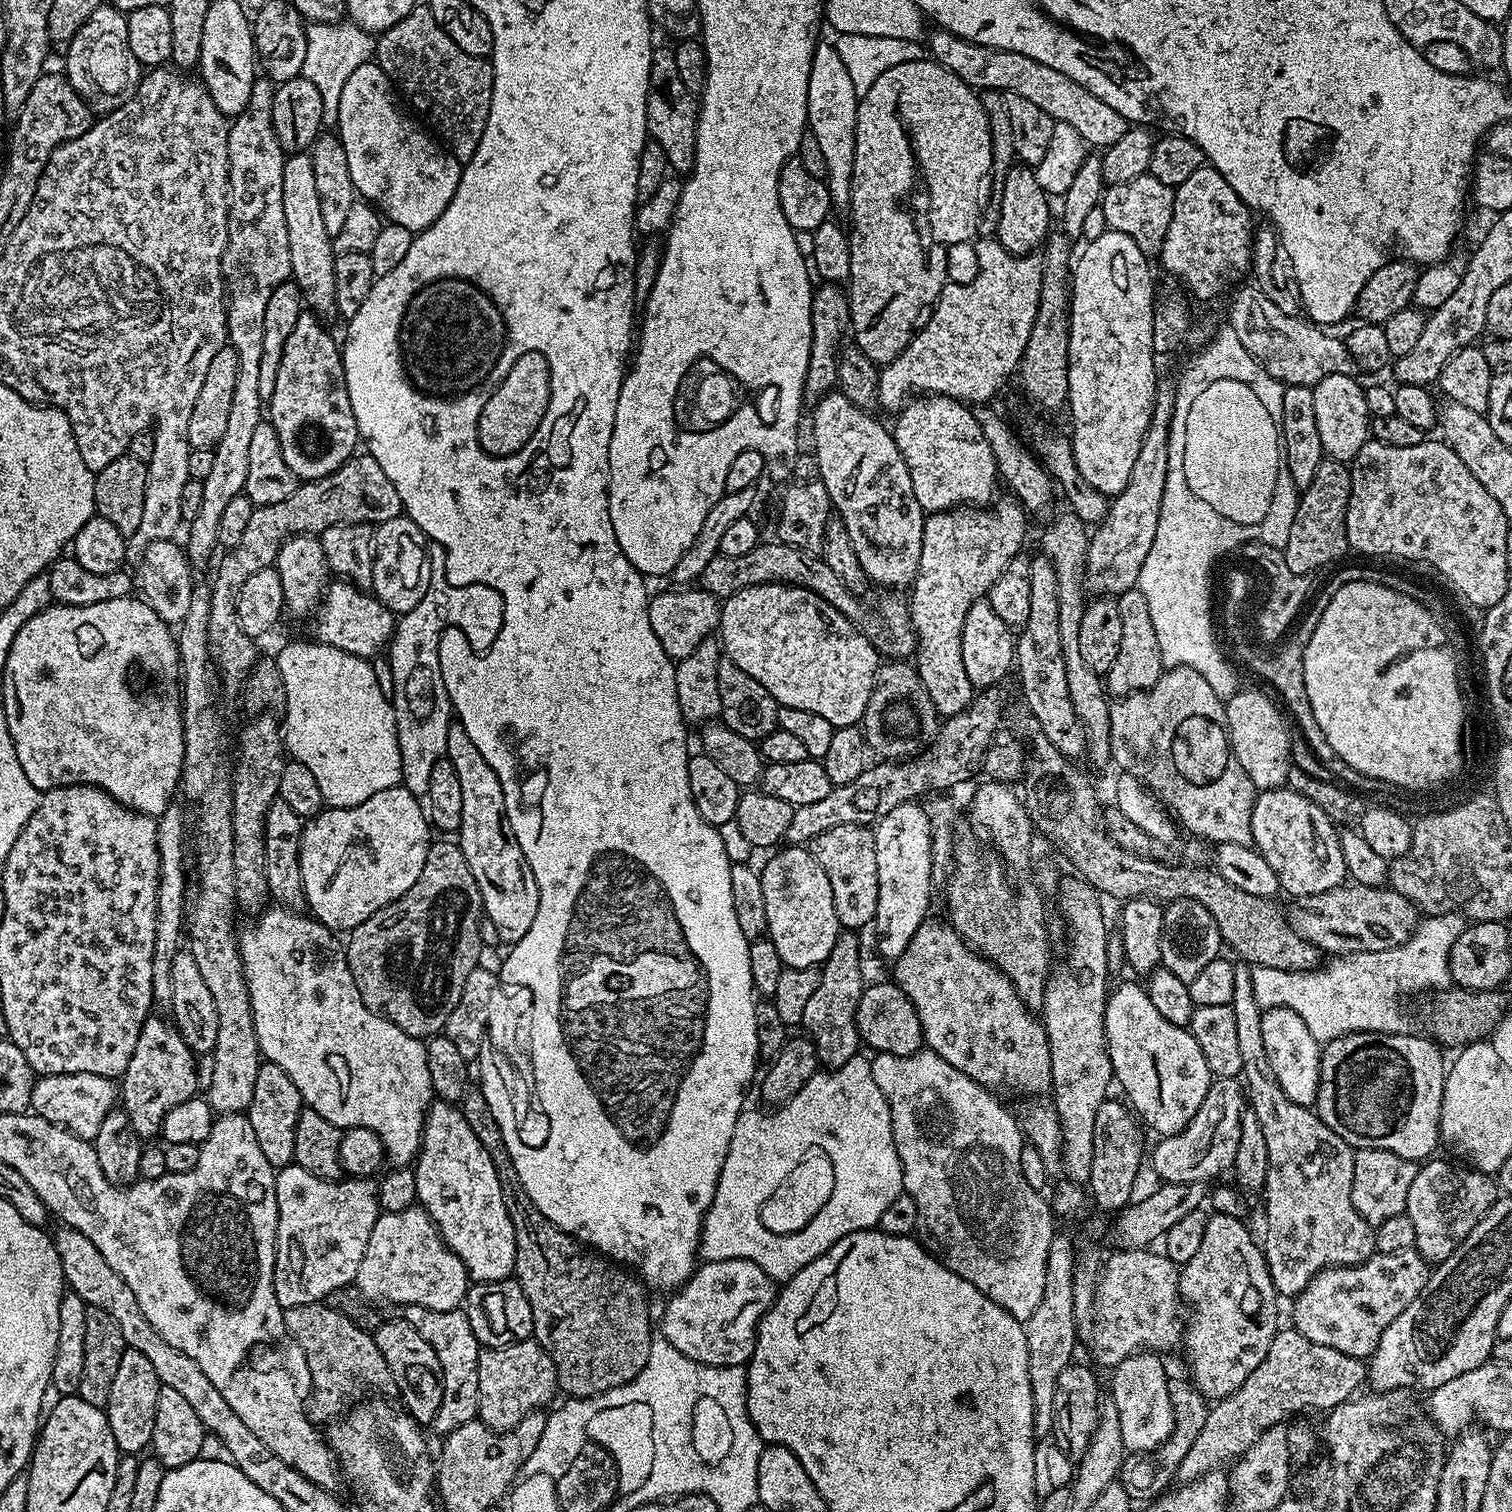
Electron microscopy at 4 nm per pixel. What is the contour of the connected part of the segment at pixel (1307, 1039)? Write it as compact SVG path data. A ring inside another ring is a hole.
M1265 1008L1262 1011L1262 1043L1266 1046L1266 1058L1270 1058L1270 1070L1274 1070L1274 1078L1278 1078L1278 1086L1282 1086L1286 1098L1305 1106L1315 1105L1322 1044L1306 1030L1306 1022L1289 1008Z

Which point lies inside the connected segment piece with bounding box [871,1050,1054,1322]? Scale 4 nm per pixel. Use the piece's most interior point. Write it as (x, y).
(961, 1152)

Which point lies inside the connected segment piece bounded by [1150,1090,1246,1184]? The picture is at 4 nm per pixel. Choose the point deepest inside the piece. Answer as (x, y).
(1203, 1148)

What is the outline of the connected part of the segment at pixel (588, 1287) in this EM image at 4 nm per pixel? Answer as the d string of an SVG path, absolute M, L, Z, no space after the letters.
M470 1090L459 1101L460 1113L466 1118L470 1130L474 1130L478 1142L486 1146L486 1154L490 1154L490 1162L494 1162L494 1170L498 1170L498 1186L502 1186L502 1202L506 1202L506 1210L514 1226L516 1239L516 1270L514 1279L522 1286L526 1298L530 1302L530 1310L534 1314L532 1336L550 1354L556 1367L556 1383L561 1393L572 1398L597 1396L606 1390L614 1390L634 1378L646 1366L646 1358L650 1358L650 1346L654 1339L654 1320L648 1317L648 1296L645 1285L627 1267L621 1266L599 1252L585 1246L575 1236L568 1236L554 1226L534 1206L530 1194L522 1186L518 1178L518 1170L514 1170L514 1162L510 1158L510 1150L506 1150L506 1142L502 1138L502 1130L498 1122L494 1122L494 1114L490 1106L486 1106L486 1098L479 1090Z

